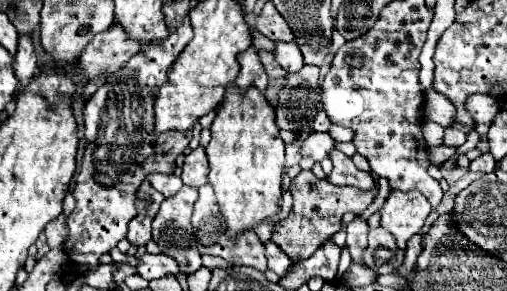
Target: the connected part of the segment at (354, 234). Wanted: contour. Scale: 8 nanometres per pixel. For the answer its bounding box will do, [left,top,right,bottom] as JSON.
[348,218,368,263]

